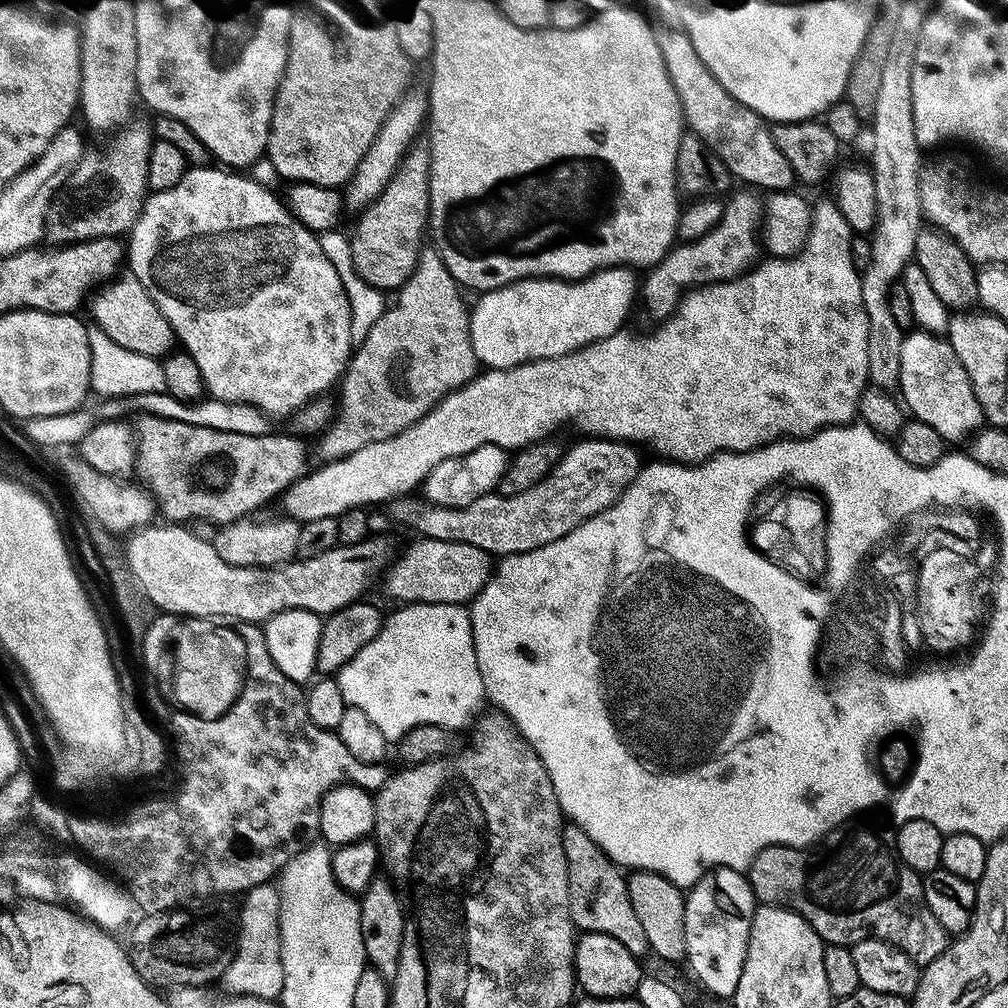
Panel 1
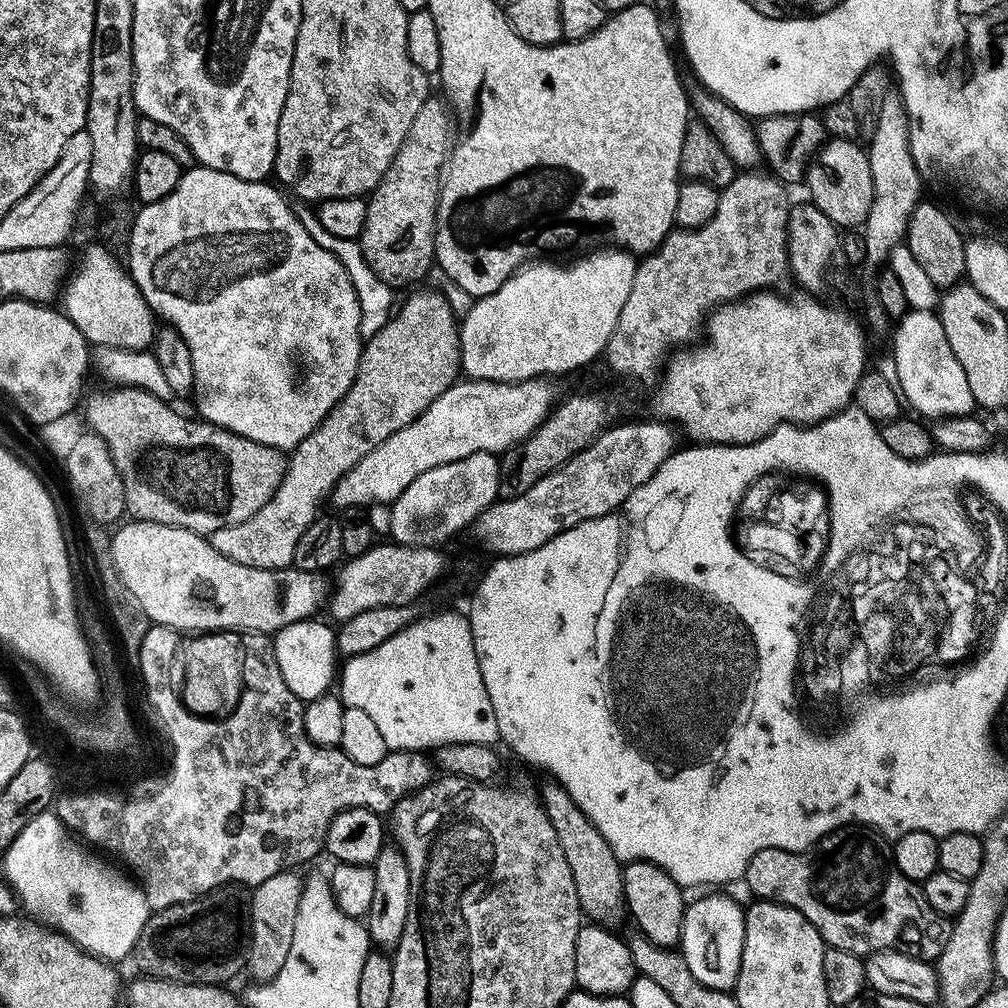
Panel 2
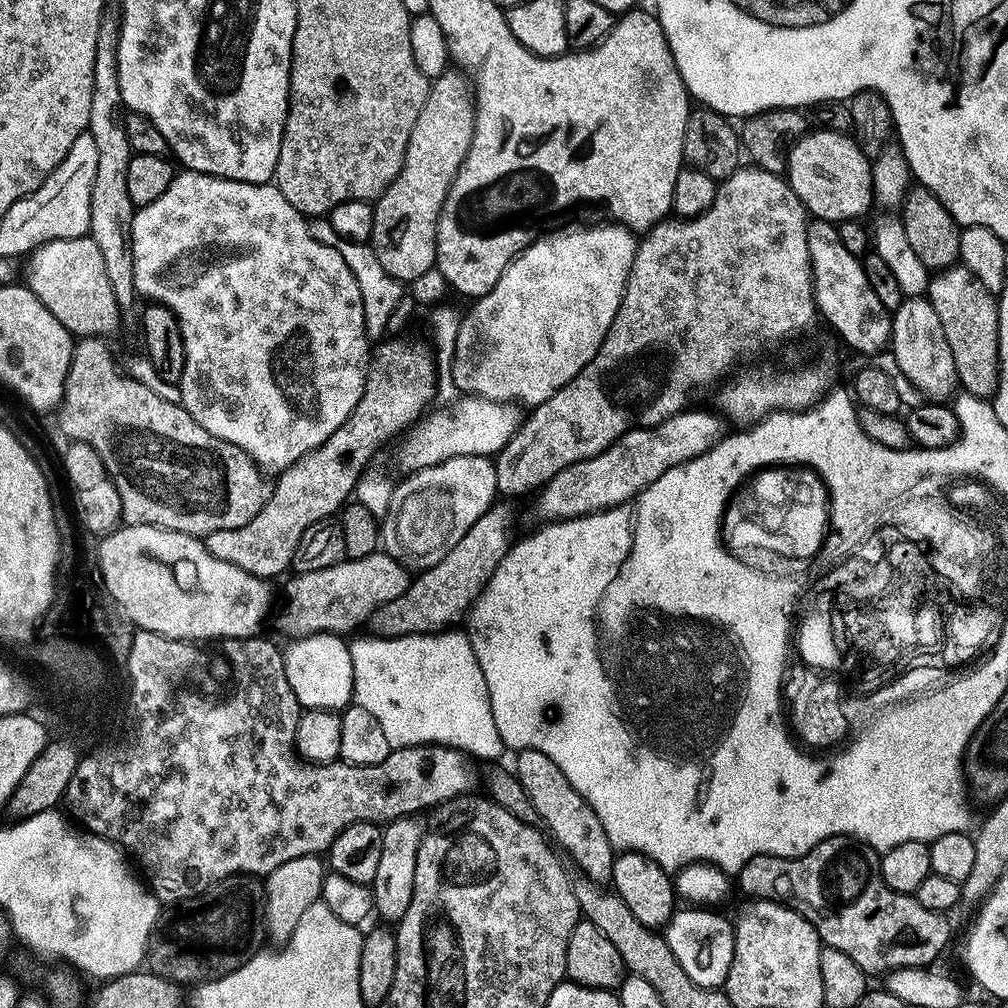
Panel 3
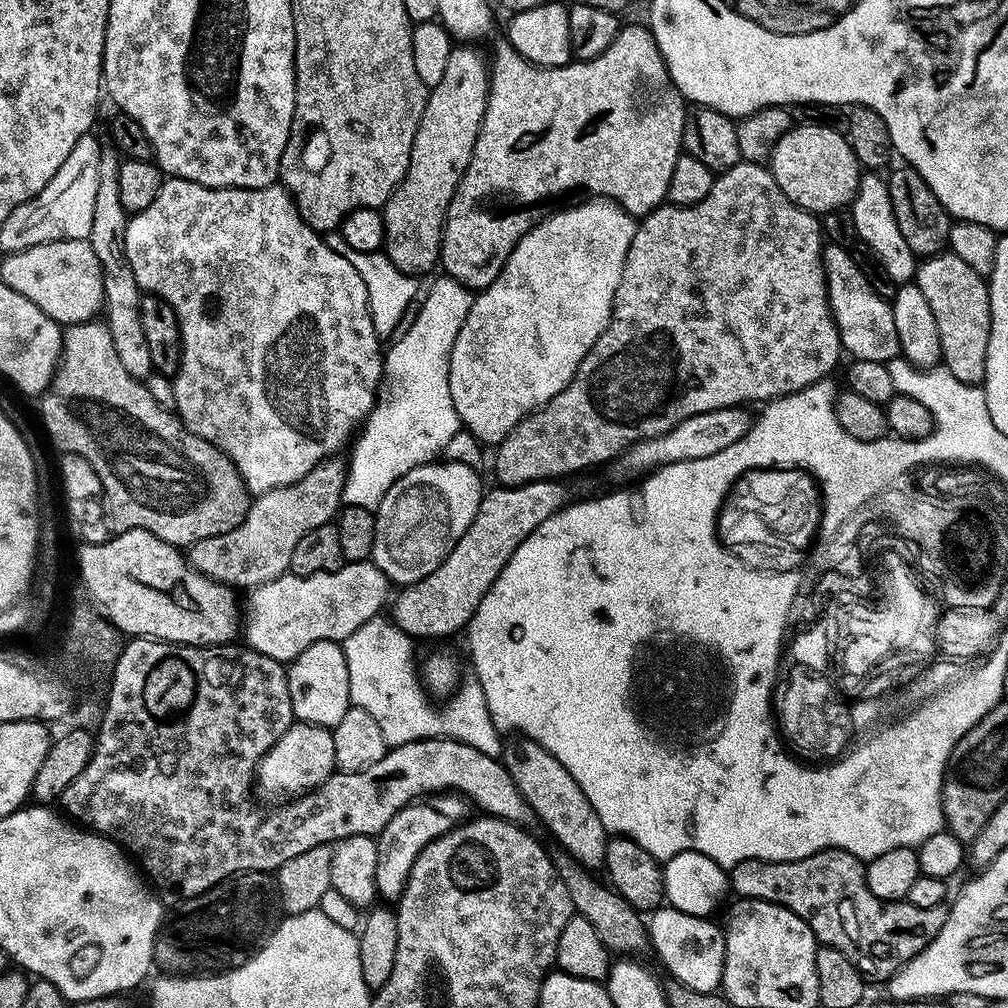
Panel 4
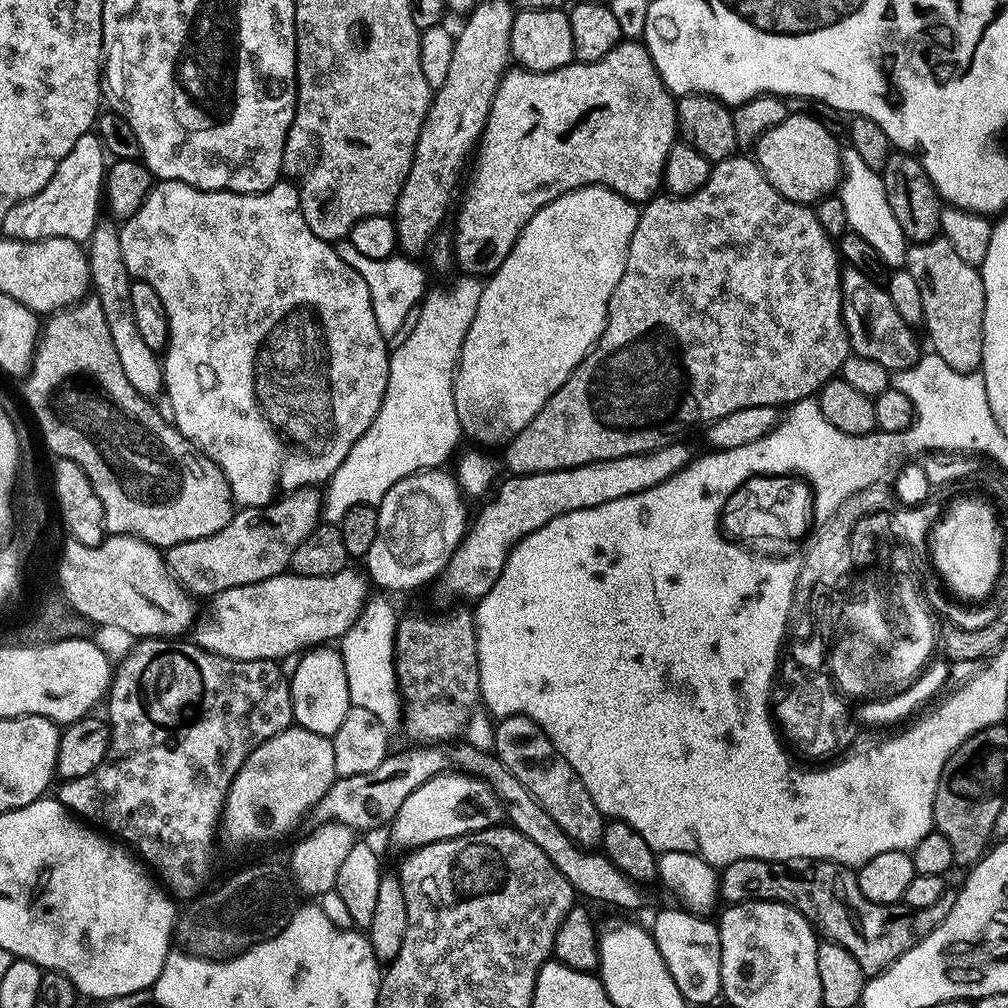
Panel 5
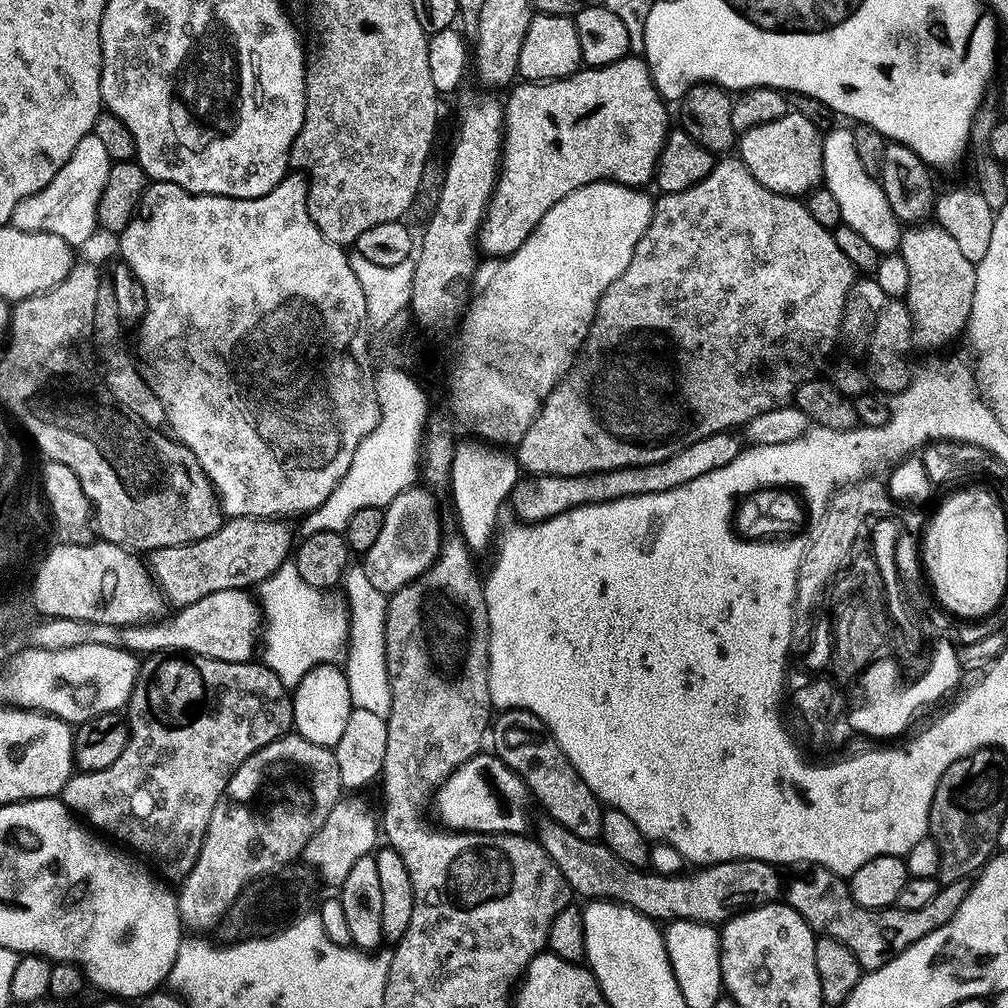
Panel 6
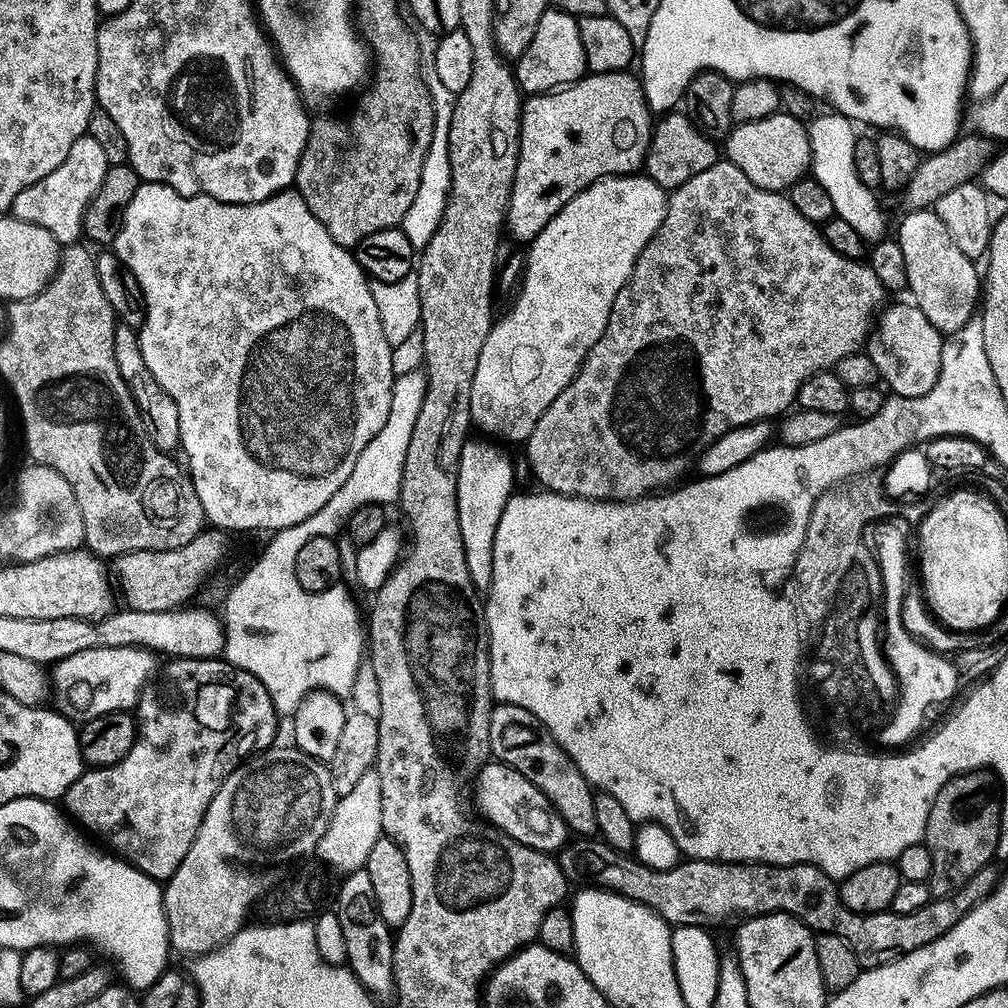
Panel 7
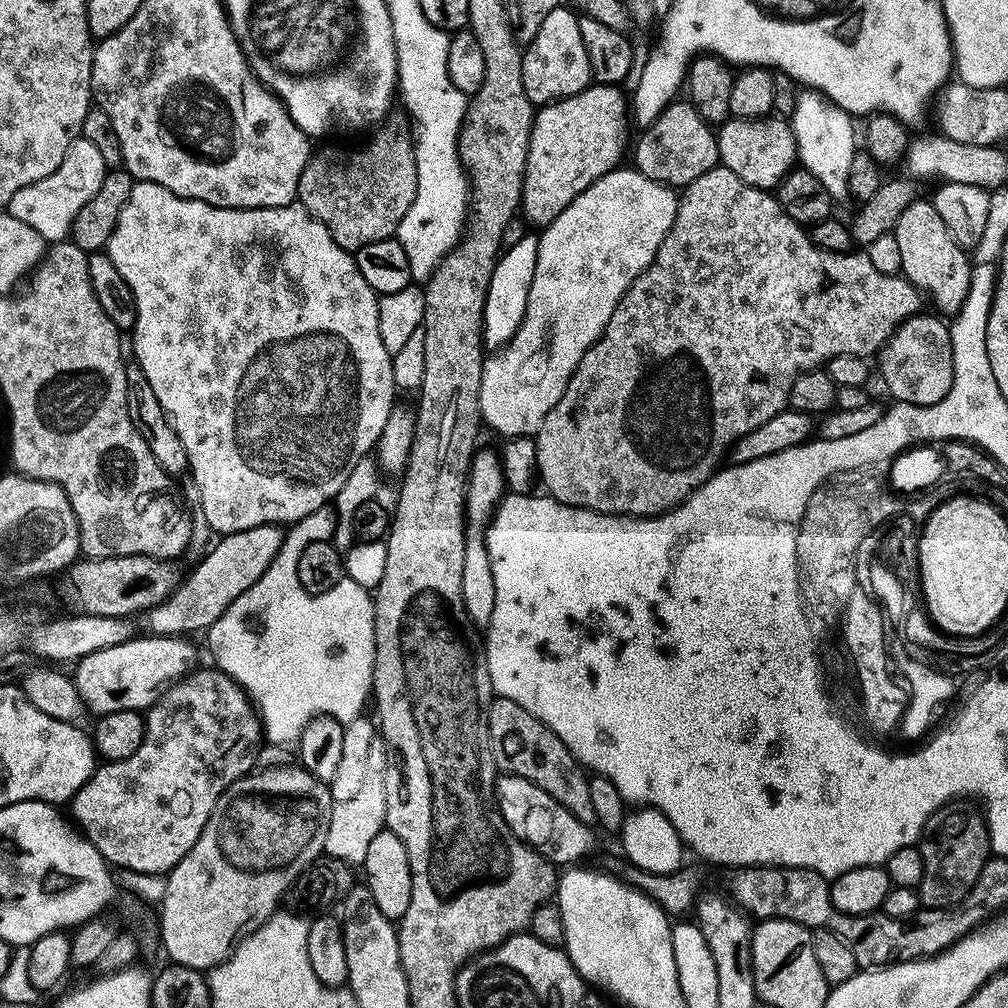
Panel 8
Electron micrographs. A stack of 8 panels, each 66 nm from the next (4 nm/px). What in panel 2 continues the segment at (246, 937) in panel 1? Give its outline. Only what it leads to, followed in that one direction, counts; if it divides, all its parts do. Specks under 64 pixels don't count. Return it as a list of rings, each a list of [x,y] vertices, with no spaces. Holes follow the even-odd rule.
[[[289,870],[274,874],[274,878],[266,878],[266,882],[255,885],[251,889],[252,902],[252,938],[248,942],[247,971],[252,971],[253,981],[267,982],[282,970],[286,958],[290,954],[290,946],[294,938],[294,922],[298,912],[298,902],[304,889],[301,877]]]

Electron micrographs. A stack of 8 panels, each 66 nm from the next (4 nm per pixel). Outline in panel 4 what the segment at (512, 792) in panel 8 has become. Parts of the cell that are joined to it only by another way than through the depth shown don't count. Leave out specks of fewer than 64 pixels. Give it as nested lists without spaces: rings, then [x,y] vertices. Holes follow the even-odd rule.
[[[428,794],[414,804],[407,804],[405,808],[398,810],[398,814],[394,814],[394,818],[390,818],[390,822],[386,822],[379,836],[375,837],[378,846],[378,870],[374,870],[374,878],[381,901],[399,901],[418,854],[422,854],[425,846],[447,834],[457,824],[465,823],[470,816],[468,808],[470,809],[469,801],[463,795]]]

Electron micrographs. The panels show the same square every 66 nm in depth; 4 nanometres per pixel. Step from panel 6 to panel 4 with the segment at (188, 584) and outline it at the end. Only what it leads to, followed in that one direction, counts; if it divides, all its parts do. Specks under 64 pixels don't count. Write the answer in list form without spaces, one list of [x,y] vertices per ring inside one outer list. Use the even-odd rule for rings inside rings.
[[[325,458],[318,466],[293,484],[275,488],[269,492],[261,492],[248,505],[246,518],[234,530],[226,534],[218,534],[214,538],[202,538],[202,542],[194,542],[186,552],[188,562],[211,580],[235,586],[237,589],[251,590],[258,584],[265,584],[274,578],[284,575],[290,569],[290,558],[294,555],[294,546],[305,534],[310,534],[323,524],[335,521],[341,507],[343,486],[346,482],[346,464],[340,458]]]

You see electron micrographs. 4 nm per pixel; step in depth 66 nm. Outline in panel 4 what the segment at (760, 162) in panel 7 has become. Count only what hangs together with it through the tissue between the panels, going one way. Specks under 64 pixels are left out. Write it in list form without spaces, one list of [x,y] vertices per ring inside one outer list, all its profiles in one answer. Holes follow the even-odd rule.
[[[797,123],[778,142],[770,157],[770,171],[782,194],[799,208],[813,214],[847,209],[856,197],[862,169],[854,150],[848,145],[847,135],[824,124]]]

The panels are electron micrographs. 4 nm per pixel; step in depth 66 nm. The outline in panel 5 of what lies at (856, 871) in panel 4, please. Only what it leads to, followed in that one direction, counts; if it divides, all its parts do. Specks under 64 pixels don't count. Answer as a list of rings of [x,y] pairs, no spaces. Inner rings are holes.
[[[746,858],[738,862],[730,862],[723,865],[719,873],[719,899],[728,904],[741,904],[747,900],[776,900],[779,904],[789,904],[798,914],[802,914],[810,921],[813,928],[823,939],[838,942],[838,946],[846,946],[854,958],[858,958],[858,966],[862,966],[865,974],[879,974],[888,969],[898,957],[906,954],[926,934],[930,934],[954,910],[956,892],[946,890],[934,906],[926,906],[926,910],[911,910],[906,914],[903,903],[898,904],[872,904],[858,890],[856,872],[851,868],[841,867],[841,865],[831,862],[816,862],[811,865],[812,876],[791,876],[788,872],[783,872],[783,867],[777,866],[771,860],[755,860]]]

